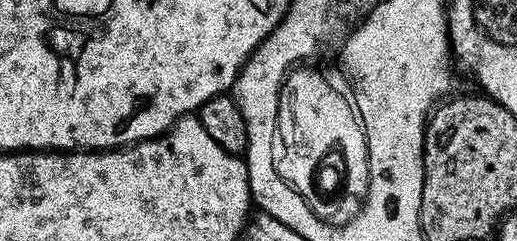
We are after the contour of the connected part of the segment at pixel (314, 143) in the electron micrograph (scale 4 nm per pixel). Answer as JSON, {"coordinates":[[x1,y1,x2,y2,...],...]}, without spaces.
{"coordinates":[[286,67,278,83,276,115,272,127,272,175,278,175,280,181,294,183,299,200,305,206,312,199,312,189,320,189,320,183,316,181,316,175,322,168,320,153,330,152,335,145,346,175,350,175,354,197,363,202,368,196,368,144,364,138,364,126,351,104,340,105,340,83,342,85,342,73,334,73,334,67]]}

